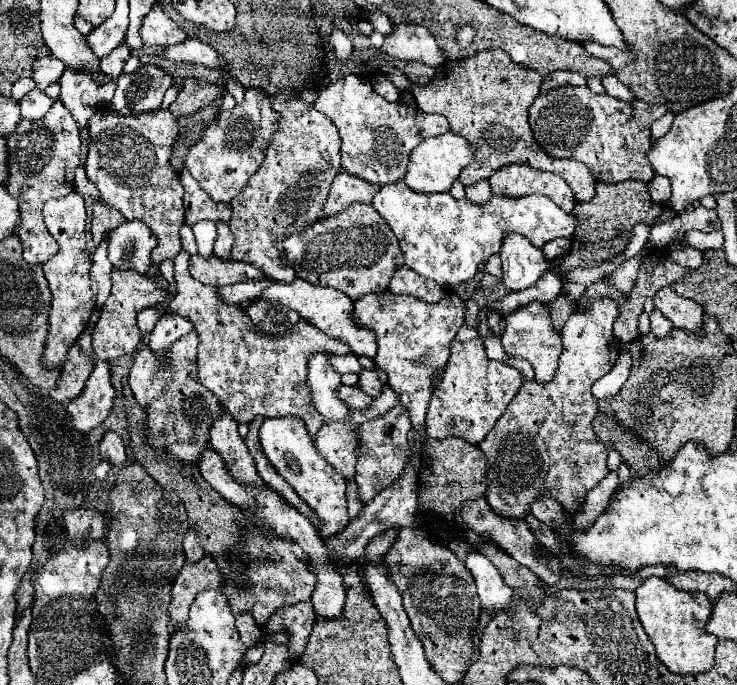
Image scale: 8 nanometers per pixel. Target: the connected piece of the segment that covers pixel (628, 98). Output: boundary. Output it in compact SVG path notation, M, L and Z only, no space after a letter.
M604 76L602 84L606 88L606 94L612 96L612 98L618 98L618 100L624 100L624 102L634 102L636 100L636 96L616 76Z

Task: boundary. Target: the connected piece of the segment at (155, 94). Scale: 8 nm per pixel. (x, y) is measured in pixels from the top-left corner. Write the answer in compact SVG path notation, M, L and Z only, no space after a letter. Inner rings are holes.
M154 64L142 66L132 74L122 74L112 98L112 110L118 114L126 110L126 116L158 110L170 84L172 76Z

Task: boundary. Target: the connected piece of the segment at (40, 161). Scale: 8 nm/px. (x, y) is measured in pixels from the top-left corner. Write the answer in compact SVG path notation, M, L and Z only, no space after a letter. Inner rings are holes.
M54 102L44 120L20 120L16 132L6 140L8 180L6 190L20 202L20 222L16 236L22 242L22 256L28 264L46 264L58 252L58 244L46 230L42 206L52 198L62 198L74 190L74 170L80 164L80 134L72 114ZM52 182L52 186L48 186Z

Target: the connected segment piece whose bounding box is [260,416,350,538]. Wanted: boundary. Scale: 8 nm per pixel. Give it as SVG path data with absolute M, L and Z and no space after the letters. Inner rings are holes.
M266 418L260 428L260 444L264 454L278 470L278 474L296 490L296 494L312 506L320 520L320 534L324 538L338 534L350 522L346 510L346 480L316 452L314 440L308 436L306 424L300 418Z

